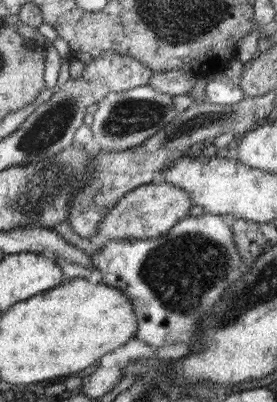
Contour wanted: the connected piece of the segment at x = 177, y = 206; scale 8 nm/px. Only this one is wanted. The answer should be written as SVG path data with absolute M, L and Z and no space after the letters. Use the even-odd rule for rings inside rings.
M154 182L142 185L124 195L117 205L105 214L97 226L101 243L108 239L147 239L164 235L171 230L192 208L191 195L172 183Z

